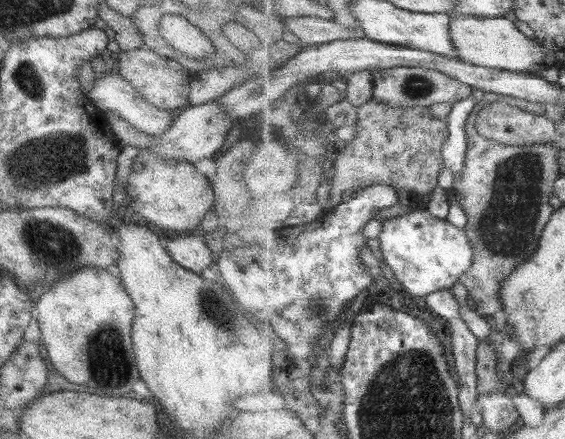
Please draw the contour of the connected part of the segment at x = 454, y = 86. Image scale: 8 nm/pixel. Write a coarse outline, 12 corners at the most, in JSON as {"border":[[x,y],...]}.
{"border":[[436,69],[372,71],[373,97],[428,107],[472,97],[472,86]]}

